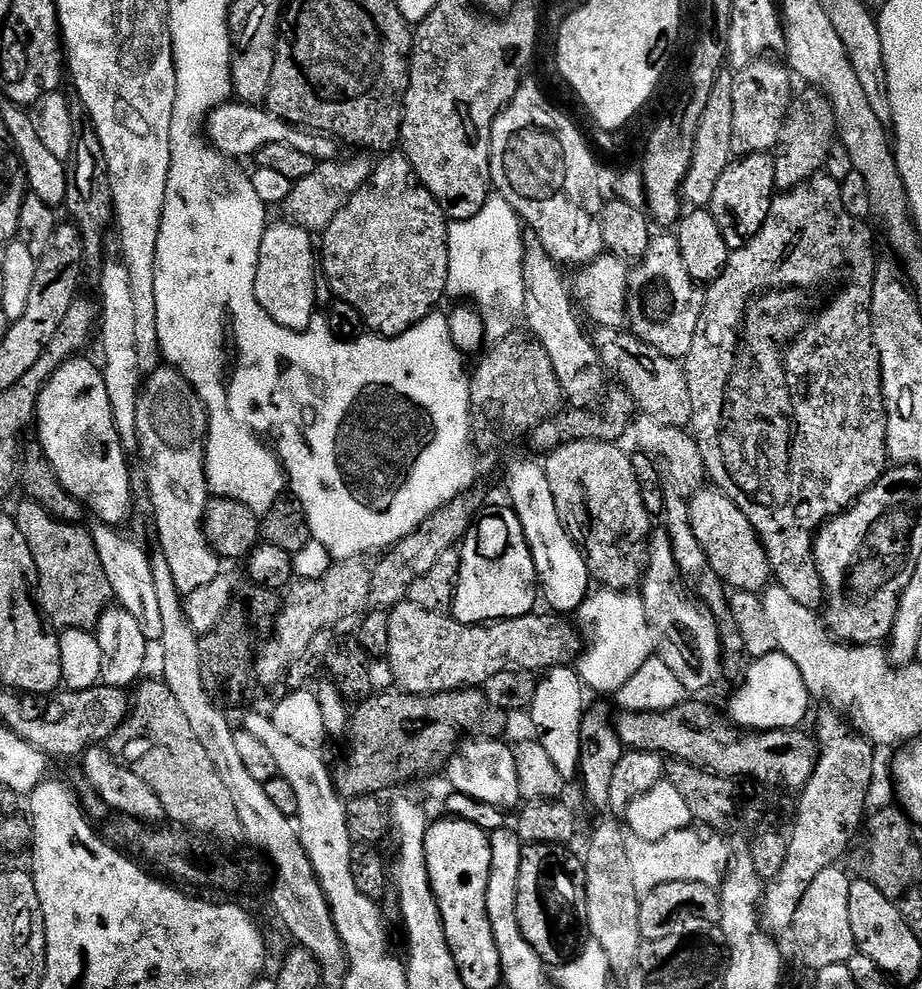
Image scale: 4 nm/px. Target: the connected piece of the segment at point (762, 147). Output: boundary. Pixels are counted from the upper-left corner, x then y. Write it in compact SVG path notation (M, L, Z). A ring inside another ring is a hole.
M772 58L753 59L732 77L734 86L733 157L739 158L759 152L771 153L776 143L780 141L782 126L786 122L788 107L791 106L794 95L793 77L783 63L775 64L768 59Z

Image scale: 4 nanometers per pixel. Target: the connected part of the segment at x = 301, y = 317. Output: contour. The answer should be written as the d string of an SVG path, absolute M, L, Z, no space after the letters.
M272 222L264 229L262 246L258 254L258 270L254 278L254 294L258 298L262 310L266 310L266 314L270 318L274 318L274 322L278 322L278 326L286 326L286 330L303 332L310 326L313 316L318 312L316 291L314 290L314 274L318 271L318 248L317 245L316 248L312 245L313 233L306 231L305 228L299 228L291 222L283 223Z

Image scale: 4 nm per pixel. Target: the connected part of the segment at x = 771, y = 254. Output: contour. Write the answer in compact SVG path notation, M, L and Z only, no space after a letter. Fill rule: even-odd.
M827 174L811 176L798 187L781 191L773 196L770 214L762 230L758 230L756 237L746 246L735 249L729 255L727 270L717 280L712 281L707 289L698 330L694 334L694 346L690 346L690 354L683 361L692 403L690 431L702 450L705 471L711 470L714 464L728 466L734 478L764 504L782 504L788 498L790 514L776 514L776 518L770 520L770 524L760 524L762 528L756 533L764 543L775 583L784 588L786 594L794 598L794 602L813 610L823 609L826 604L824 583L820 572L816 569L814 534L819 532L832 517L847 512L866 489L879 482L890 464L888 412L884 408L880 359L874 342L870 314L872 283L876 273L878 253L872 245L872 232L868 226L865 221L855 220L853 216L846 214L846 206L842 206L840 182Z

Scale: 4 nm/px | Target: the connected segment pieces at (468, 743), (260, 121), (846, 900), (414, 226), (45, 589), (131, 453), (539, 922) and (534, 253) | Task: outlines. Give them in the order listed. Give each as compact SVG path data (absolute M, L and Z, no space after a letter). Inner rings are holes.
M468 738L449 756L444 768L451 786L458 793L486 802L488 805L510 810L522 800L518 786L516 755L511 747L507 748L500 740L492 738Z
M243 102L221 104L213 112L209 112L206 117L206 136L213 148L217 148L229 158L252 158L262 150L262 146L271 144L285 144L294 150L302 150L302 154L317 162L333 159L334 156L333 137L315 130L297 128L296 125L288 124L263 107Z
M835 866L822 870L810 884L806 894L802 895L801 905L790 929L790 936L796 939L796 948L800 956L812 967L819 970L835 964L847 964L857 953L854 942L854 930L850 930L850 876Z
M393 150L381 155L375 161L371 174L368 175L368 183L362 185L348 199L346 206L342 206L342 210L338 210L334 222L330 222L330 226L324 229L322 233L322 239L324 239L324 248L322 244L322 270L326 274L326 278L330 278L333 297L338 300L345 300L350 306L354 306L354 310L358 310L358 314L362 314L364 327L369 333L385 338L401 336L406 330L410 330L415 324L425 320L430 313L437 311L439 304L436 303L442 298L445 299L449 283L448 267L450 266L450 258L448 257L448 225L449 221L440 208L440 204L430 194L430 190L426 190L426 186L422 186L418 174L410 166L408 157L404 155L403 151Z
M22 500L14 509L14 515L18 530L22 530L26 542L30 542L30 554L34 554L34 596L41 613L56 630L95 629L97 620L105 608L113 603L114 597L110 578L106 578L106 570L102 570L91 531L87 527L80 528L84 526L76 522L57 520L36 500Z
M122 262L108 264L100 274L100 296L98 295L98 340L104 343L102 371L106 382L106 394L110 394L110 410L118 438L122 442L124 455L129 458L140 456L140 435L136 406L142 387L142 371L138 351L134 342L134 301L130 294L130 276Z
M524 844L522 866L518 866L516 891L516 921L526 942L538 954L545 966L567 964L578 949L589 939L587 922L587 884L583 859L562 844Z
M528 230L524 233L524 310L523 319L528 319L527 331L550 354L550 362L554 366L554 374L560 383L563 399L571 407L591 409L592 404L605 395L604 376L606 369L596 353L593 341L584 334L584 328L576 317L577 305L573 293L564 285L561 265L542 246L535 232Z

